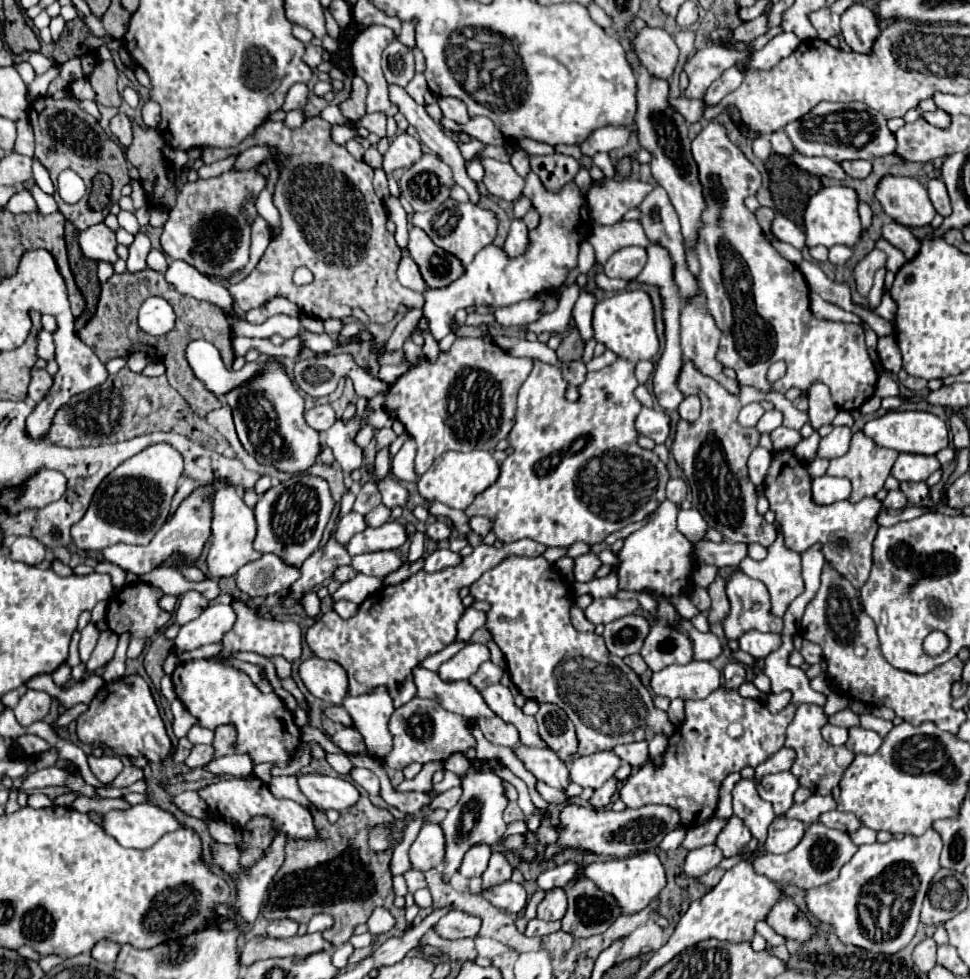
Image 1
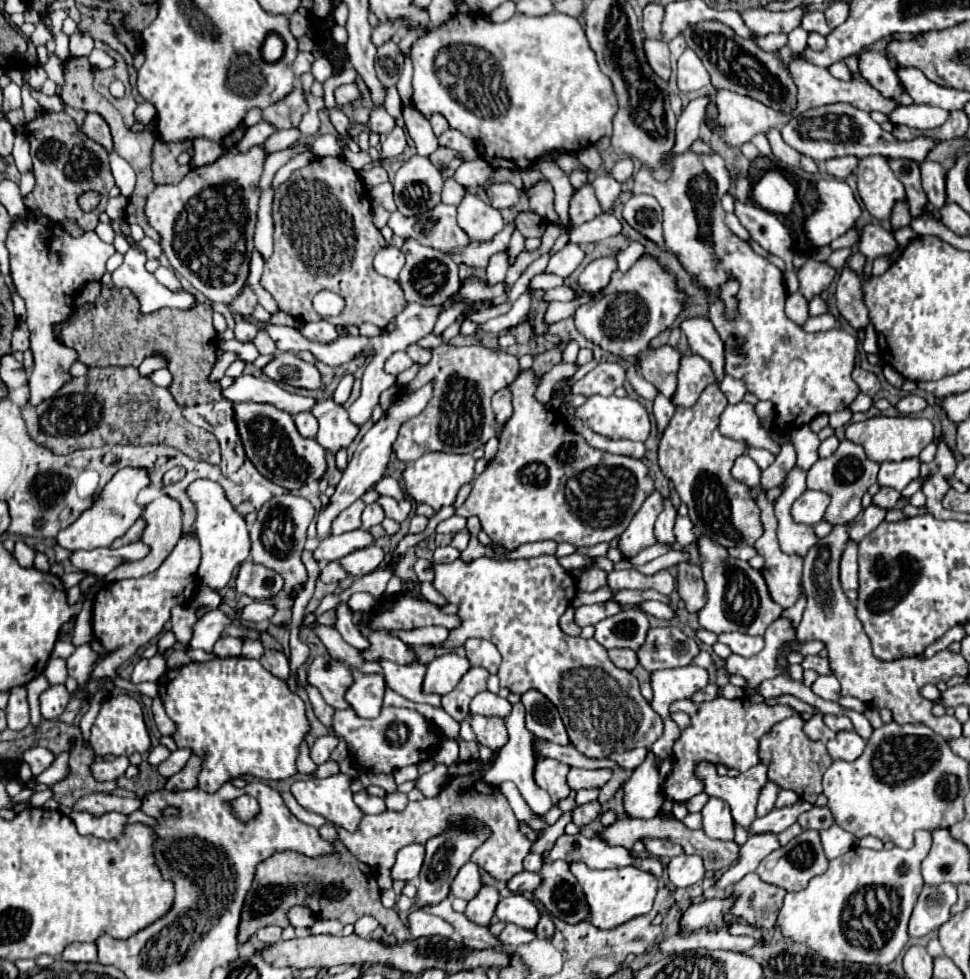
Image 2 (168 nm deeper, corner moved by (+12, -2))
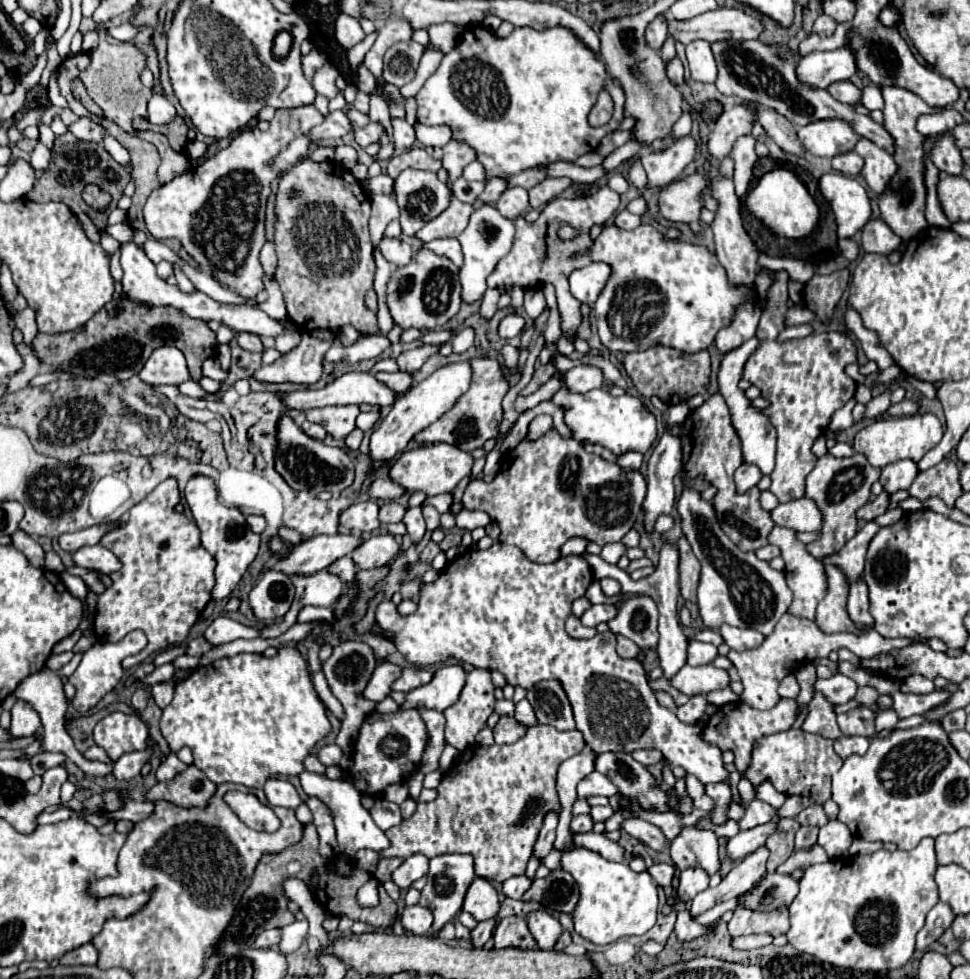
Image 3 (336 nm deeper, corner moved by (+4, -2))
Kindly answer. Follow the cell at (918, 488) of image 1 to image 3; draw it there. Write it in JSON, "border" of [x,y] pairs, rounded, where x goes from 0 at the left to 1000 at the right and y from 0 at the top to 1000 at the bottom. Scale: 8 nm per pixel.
{"border":[[[909,503],[907,507],[903,507],[903,511],[891,515],[891,517],[882,523],[882,529],[885,529],[885,531],[901,531],[903,527],[907,527],[907,525],[911,525],[911,523],[915,521],[915,515],[918,515],[918,513],[915,513],[915,505]]]}

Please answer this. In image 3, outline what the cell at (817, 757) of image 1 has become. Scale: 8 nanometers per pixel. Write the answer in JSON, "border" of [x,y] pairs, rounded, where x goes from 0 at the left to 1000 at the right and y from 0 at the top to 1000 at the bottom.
{"border":[[[814,744],[810,748],[802,748],[802,750],[794,750],[794,752],[786,752],[775,766],[775,776],[773,782],[769,784],[767,793],[777,801],[786,801],[786,799],[796,799],[796,803],[814,813],[814,811],[823,811],[823,813],[831,813],[841,821],[849,821],[852,817],[856,817],[858,809],[856,809],[856,793],[858,789],[868,784],[868,774],[860,768],[858,764],[858,756],[847,754],[843,750],[833,750],[825,744]]]}

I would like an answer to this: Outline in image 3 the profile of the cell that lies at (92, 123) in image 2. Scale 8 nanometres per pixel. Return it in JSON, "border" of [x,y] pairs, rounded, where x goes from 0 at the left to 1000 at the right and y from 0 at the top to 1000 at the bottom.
{"border":[[[80,121],[76,127],[70,129],[70,135],[74,135],[80,143],[91,143],[91,145],[103,145],[109,133],[105,133],[103,127],[95,125],[93,121]]]}

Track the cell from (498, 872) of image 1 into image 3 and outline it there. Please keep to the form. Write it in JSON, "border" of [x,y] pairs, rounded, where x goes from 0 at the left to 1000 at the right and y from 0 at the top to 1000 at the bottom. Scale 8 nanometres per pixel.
{"border":[[[493,942],[493,946],[487,950],[487,956],[485,956],[485,962],[487,962],[487,968],[497,968],[503,958],[507,956],[507,950],[509,950],[509,942]]]}

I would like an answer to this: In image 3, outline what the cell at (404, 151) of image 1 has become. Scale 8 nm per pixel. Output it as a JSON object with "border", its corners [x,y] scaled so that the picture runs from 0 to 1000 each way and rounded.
{"border":[[[404,121],[404,129],[406,129],[406,147],[408,147],[408,153],[425,151],[425,147],[429,145],[427,131],[416,121]]]}

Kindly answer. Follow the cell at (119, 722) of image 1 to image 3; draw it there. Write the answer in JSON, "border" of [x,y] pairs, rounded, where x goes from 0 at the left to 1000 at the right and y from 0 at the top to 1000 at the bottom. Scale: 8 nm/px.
{"border":[[[118,727],[105,733],[97,744],[99,762],[107,764],[111,774],[120,778],[126,770],[148,766],[153,754],[153,744],[142,729]]]}

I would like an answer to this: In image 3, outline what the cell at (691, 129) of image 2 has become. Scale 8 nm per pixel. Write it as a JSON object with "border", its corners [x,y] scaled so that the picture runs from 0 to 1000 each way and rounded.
{"border":[[[711,139],[701,141],[687,155],[680,157],[674,157],[672,153],[664,151],[660,155],[660,161],[668,178],[666,194],[682,192],[695,186],[703,178],[703,174],[715,163],[715,155],[718,155],[718,145]]]}

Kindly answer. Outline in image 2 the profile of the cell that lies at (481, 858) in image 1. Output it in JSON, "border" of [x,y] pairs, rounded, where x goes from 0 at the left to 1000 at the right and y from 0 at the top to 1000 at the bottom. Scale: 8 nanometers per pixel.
{"border":[[[480,880],[474,891],[470,893],[464,909],[468,915],[472,917],[478,917],[478,919],[485,919],[489,917],[489,913],[493,911],[493,905],[495,905],[495,891],[493,891],[493,885],[489,880]]]}

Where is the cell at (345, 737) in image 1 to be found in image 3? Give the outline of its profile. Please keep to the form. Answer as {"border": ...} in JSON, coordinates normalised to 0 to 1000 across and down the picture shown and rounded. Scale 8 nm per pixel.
{"border":[[[340,760],[340,762],[332,762],[326,772],[328,772],[328,776],[330,776],[334,782],[344,782],[344,780],[351,778],[353,766],[351,766],[346,760]]]}

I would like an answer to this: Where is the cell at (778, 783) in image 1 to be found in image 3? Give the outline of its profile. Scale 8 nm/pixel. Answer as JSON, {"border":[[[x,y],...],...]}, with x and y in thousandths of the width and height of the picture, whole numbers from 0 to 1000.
{"border":[[[775,817],[769,825],[767,836],[761,842],[763,842],[763,848],[773,848],[773,846],[790,842],[798,836],[800,836],[800,827],[794,821],[786,819],[786,817]]]}

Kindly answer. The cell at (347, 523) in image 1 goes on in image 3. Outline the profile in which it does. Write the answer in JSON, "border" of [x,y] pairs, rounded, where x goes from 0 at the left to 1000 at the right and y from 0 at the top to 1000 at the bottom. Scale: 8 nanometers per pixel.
{"border":[[[386,511],[367,513],[359,521],[351,525],[351,535],[355,539],[367,541],[367,543],[384,543],[392,537],[390,531],[390,515]]]}

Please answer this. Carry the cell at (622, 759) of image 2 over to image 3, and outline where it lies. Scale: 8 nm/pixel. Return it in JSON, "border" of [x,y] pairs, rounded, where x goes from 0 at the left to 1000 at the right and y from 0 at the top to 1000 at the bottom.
{"border":[[[656,766],[652,772],[654,772],[654,776],[662,778],[664,782],[676,780],[676,778],[680,778],[685,774],[685,770],[680,766]]]}

